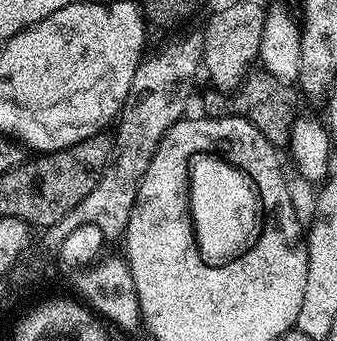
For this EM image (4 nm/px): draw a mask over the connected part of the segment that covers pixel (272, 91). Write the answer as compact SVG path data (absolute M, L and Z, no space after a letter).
M265 69L257 70L251 70L229 93L217 89L206 89L202 95L201 114L211 119L218 119L221 115L239 115L241 119L256 125L256 129L260 129L260 133L264 133L266 140L274 147L285 148L290 142L294 120L300 115L299 92L291 84L280 81Z

